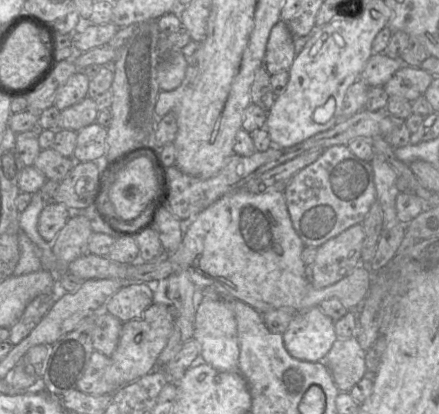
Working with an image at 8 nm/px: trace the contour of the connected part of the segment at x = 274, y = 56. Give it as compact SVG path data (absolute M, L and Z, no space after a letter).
M280 20L271 29L263 67L272 76L281 71L288 71L295 57L294 36L289 30L288 22Z

